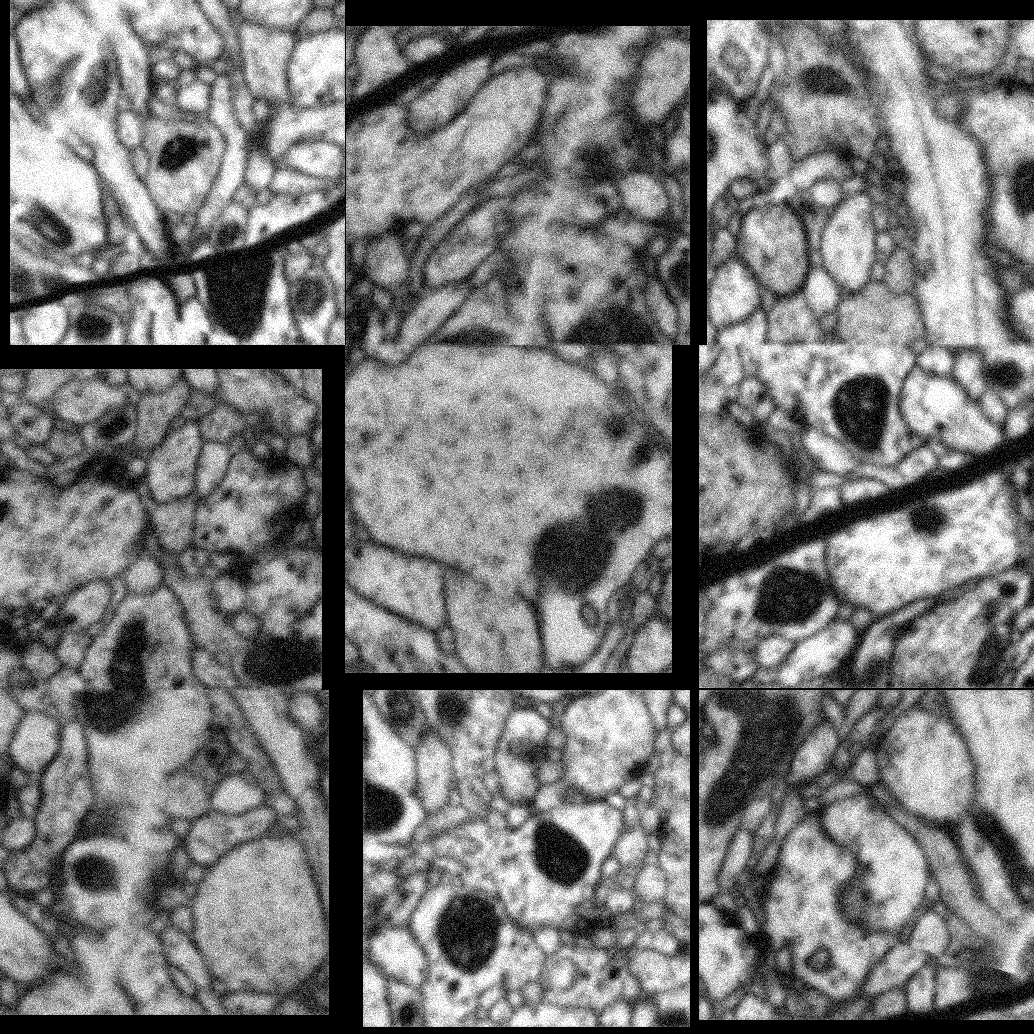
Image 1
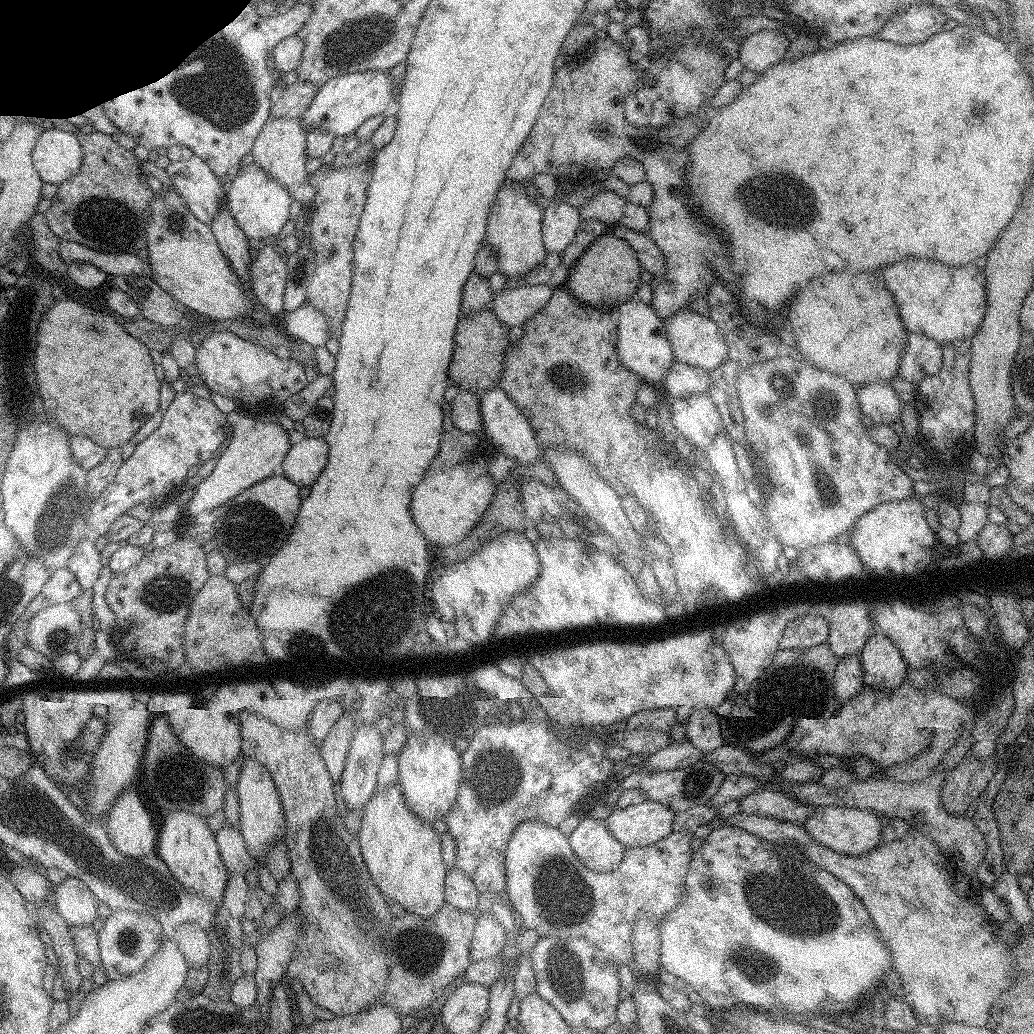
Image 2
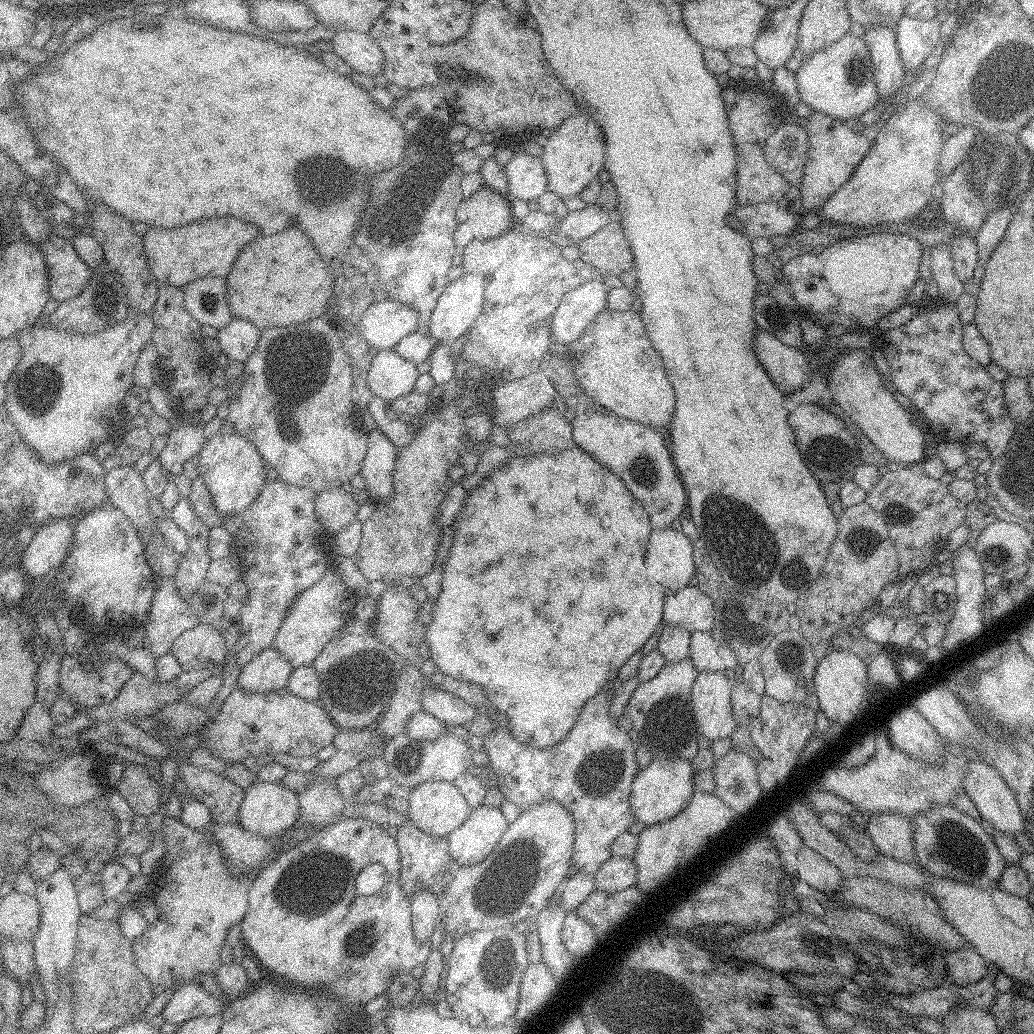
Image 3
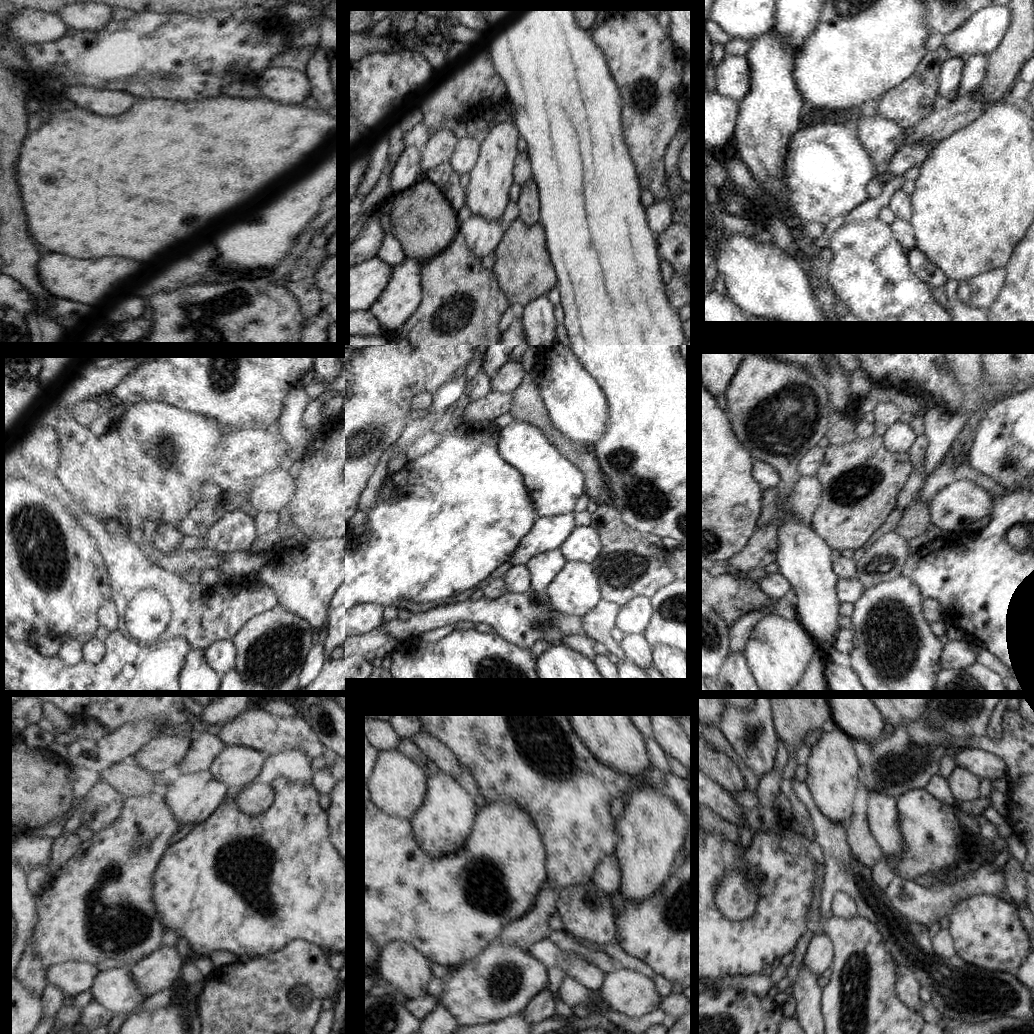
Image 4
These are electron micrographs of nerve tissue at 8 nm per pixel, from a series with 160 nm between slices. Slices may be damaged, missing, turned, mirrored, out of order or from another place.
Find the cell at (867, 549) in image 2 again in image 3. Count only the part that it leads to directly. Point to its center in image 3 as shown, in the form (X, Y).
(234, 471)

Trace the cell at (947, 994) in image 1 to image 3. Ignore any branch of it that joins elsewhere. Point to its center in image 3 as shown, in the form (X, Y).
(711, 696)

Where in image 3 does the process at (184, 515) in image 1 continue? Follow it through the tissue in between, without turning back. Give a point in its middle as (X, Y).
(891, 837)

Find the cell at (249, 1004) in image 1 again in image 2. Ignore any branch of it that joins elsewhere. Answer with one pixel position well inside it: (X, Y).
(91, 456)

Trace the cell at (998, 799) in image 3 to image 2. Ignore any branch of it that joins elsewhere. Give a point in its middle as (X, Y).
(76, 903)

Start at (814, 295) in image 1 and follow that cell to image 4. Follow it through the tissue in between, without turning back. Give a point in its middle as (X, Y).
(482, 237)

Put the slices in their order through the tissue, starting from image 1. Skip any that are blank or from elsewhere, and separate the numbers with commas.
1, 4, 2, 3

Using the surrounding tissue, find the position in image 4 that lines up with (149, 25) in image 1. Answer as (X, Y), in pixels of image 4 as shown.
(864, 366)

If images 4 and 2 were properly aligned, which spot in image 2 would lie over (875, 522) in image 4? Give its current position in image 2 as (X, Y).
(127, 644)

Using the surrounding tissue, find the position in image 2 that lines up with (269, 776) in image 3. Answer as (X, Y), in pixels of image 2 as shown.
(838, 781)

